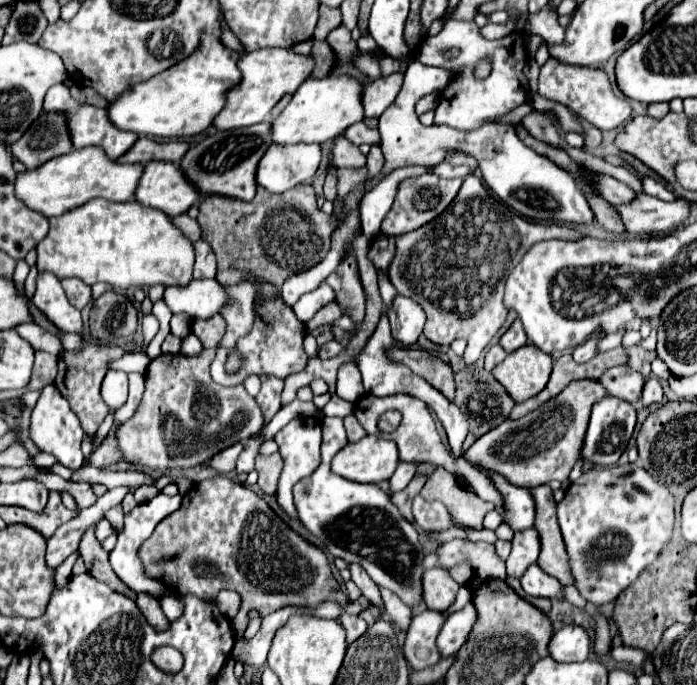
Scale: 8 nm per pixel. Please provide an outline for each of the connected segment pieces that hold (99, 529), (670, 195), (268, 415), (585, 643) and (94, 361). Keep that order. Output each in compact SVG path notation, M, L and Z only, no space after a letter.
M102 518L98 524L96 524L96 528L94 528L94 532L96 532L96 538L100 540L100 542L104 542L108 536L112 536L112 534L118 534L116 532L116 528L110 524L110 520L106 520L106 518Z
M644 178L644 192L650 196L658 196L660 200L674 200L676 194L672 190L668 190L664 184L652 180L652 178Z
M260 376L260 380L262 380L262 388L256 396L256 402L264 414L264 426L266 426L282 406L280 404L280 392L282 392L284 382L276 376Z
M564 626L550 640L550 656L558 662L582 662L592 652L592 640L580 626Z
M84 340L82 348L78 352L64 350L58 358L60 372L58 372L58 378L56 378L54 386L68 400L72 412L78 416L78 420L82 424L82 430L88 436L96 434L98 426L102 424L102 420L106 418L106 414L110 410L106 406L106 402L100 398L100 384L102 384L102 380L108 372L110 362L114 362L120 356L122 356L122 348L118 348L118 346L104 346L104 344L98 344L96 340Z

